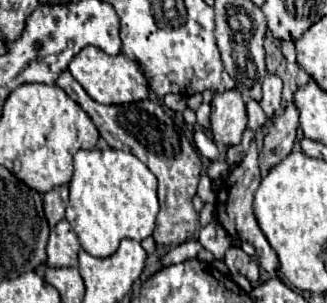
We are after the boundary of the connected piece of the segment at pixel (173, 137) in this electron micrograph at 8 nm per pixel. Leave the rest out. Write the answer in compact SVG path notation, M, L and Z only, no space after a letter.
M69 70L61 72L55 84L61 86L91 116L99 134L107 140L111 148L127 150L135 154L159 180L157 194L159 194L161 210L157 214L157 226L153 232L157 246L177 246L193 238L197 232L197 222L199 222L199 214L193 208L193 196L197 194L201 158L193 150L191 144L183 142L183 136L177 132L173 120L165 114L165 110L151 100L129 102L129 104L119 104L119 106L99 104L83 90L83 86L71 76Z

